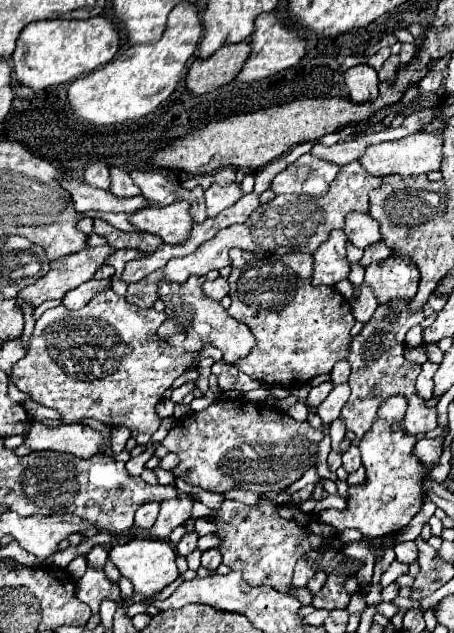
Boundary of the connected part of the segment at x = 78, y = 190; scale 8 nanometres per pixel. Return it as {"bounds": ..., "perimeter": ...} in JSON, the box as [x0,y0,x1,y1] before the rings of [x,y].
{"bounds":[59,178,149,214],"perimeter":[[[61,178],[59,184],[71,194],[71,200],[73,200],[77,212],[97,210],[97,212],[127,212],[127,214],[133,214],[133,212],[137,212],[137,210],[141,210],[149,204],[143,196],[117,198],[107,190],[99,190],[99,188],[93,188],[85,182],[77,182],[77,180]]]}

